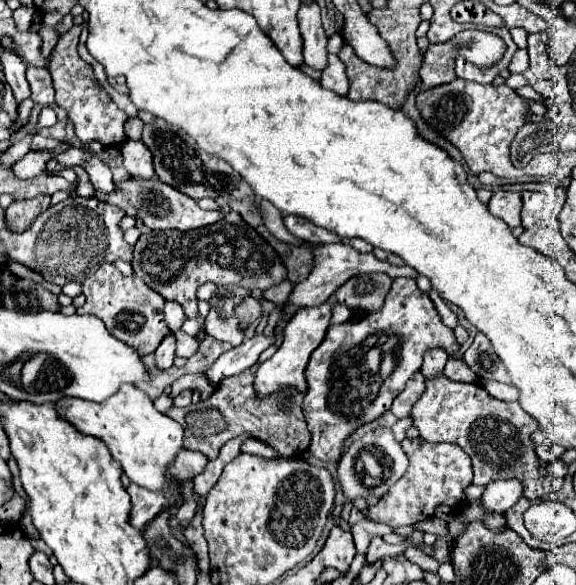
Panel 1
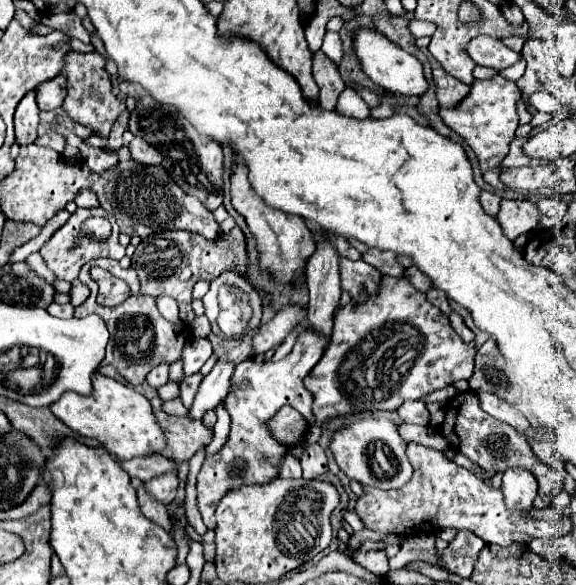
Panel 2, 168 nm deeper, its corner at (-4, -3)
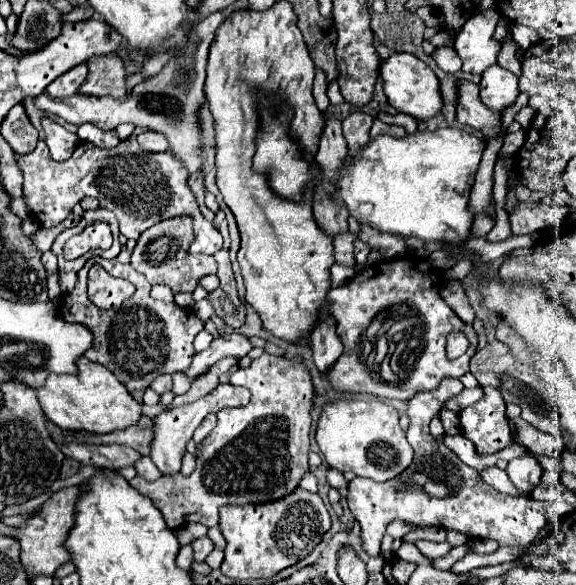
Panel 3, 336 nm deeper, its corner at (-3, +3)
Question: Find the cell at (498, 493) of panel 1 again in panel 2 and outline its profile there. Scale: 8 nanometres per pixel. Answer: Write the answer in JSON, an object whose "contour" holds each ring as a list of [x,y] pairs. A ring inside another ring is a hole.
{"contour":[[[508,469],[502,477],[502,495],[506,509],[510,511],[528,511],[538,491],[536,477],[526,469]]]}

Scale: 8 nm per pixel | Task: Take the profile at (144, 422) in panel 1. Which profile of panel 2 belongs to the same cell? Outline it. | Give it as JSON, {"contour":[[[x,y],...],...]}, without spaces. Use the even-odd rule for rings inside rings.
{"contour":[[[96,373],[92,381],[94,381],[92,395],[82,397],[72,391],[64,393],[56,403],[50,405],[50,411],[72,431],[76,431],[82,437],[96,439],[122,461],[160,453],[162,447],[166,445],[166,435],[158,427],[150,401],[142,393],[138,393],[132,385],[124,385],[112,377]]]}

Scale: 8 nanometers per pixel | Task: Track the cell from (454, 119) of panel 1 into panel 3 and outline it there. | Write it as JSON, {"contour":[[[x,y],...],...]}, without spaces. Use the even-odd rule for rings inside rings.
{"contour":[[[493,65],[481,75],[479,87],[481,101],[493,111],[503,111],[511,107],[519,95],[517,77],[511,71],[503,69],[501,65]]]}

